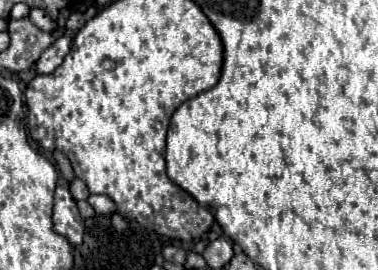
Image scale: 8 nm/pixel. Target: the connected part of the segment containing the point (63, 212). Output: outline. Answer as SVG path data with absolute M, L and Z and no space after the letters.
M57 187L55 193L55 213L53 213L53 231L63 235L73 247L81 245L83 239L83 219L71 197L69 189Z

